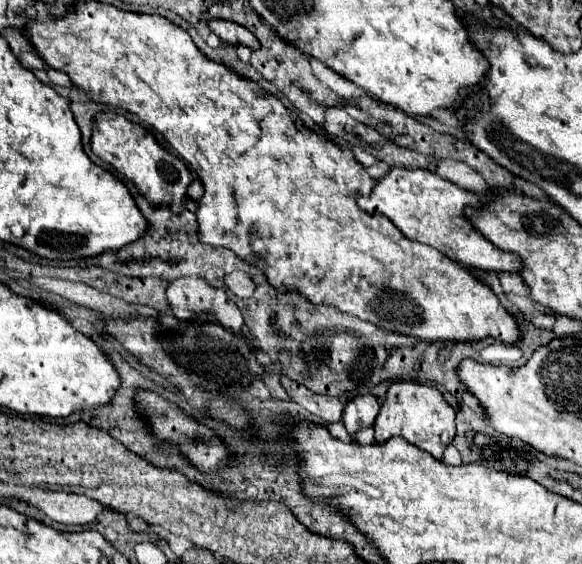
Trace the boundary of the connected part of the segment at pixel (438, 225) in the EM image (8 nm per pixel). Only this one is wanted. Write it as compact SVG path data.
M390 168L388 174L376 180L376 186L372 188L370 196L358 196L358 206L366 210L368 214L384 214L392 220L398 230L416 242L428 244L448 256L458 266L470 270L492 270L492 272L518 272L520 260L514 254L502 252L494 244L490 244L478 230L474 230L462 216L462 210L466 206L480 208L482 200L424 168Z

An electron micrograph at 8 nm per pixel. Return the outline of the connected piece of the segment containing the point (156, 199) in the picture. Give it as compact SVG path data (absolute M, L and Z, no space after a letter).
M100 112L92 118L92 152L104 162L112 164L120 174L136 184L140 194L150 198L152 204L168 204L172 210L180 210L186 200L186 188L192 182L192 174L186 164L174 154L166 152L154 138L154 134L116 112Z

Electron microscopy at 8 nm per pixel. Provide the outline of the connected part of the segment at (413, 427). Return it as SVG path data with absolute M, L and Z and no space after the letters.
M394 382L386 392L378 418L374 422L374 430L378 444L390 440L392 436L402 436L406 442L432 454L436 460L442 460L446 446L452 444L454 438L454 408L432 386L416 382Z

